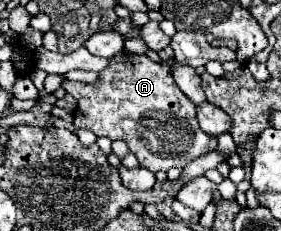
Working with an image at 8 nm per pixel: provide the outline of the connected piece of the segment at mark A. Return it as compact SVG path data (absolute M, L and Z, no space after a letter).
M121 53L99 75L99 85L63 83L63 89L79 103L73 119L75 129L89 129L97 137L109 137L111 141L123 139L141 167L151 173L169 171L171 167L183 169L195 157L217 147L217 141L199 127L195 117L197 107L175 85L171 69L165 63L155 63L145 55Z

